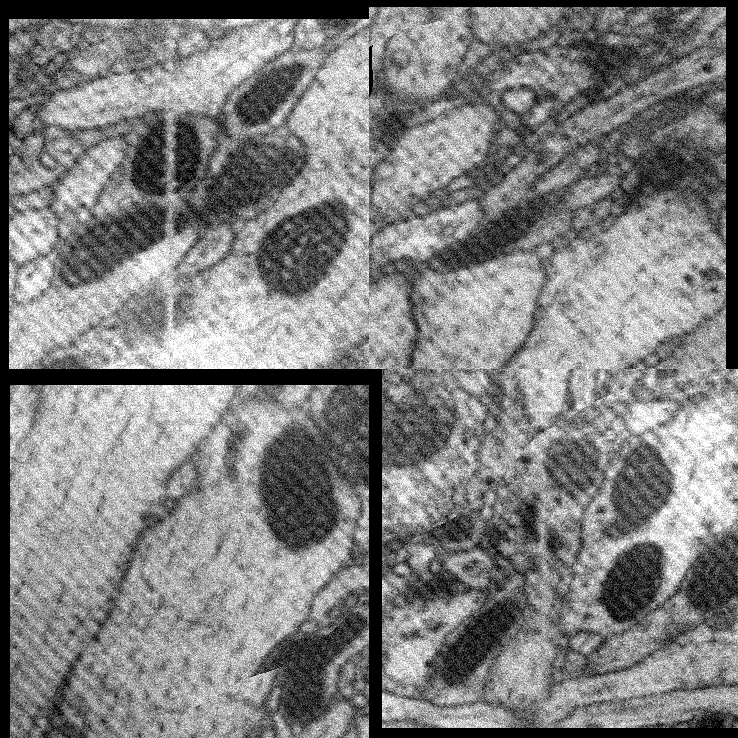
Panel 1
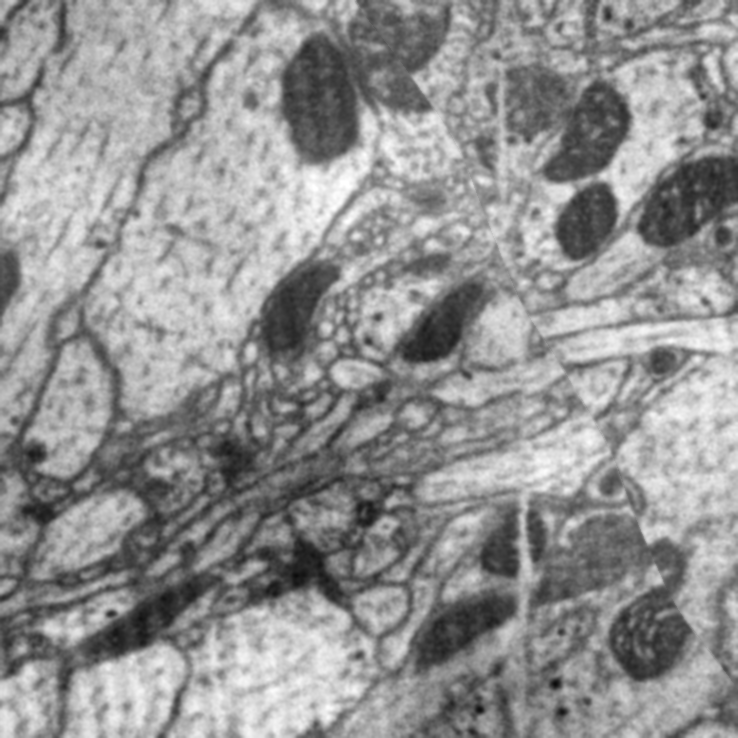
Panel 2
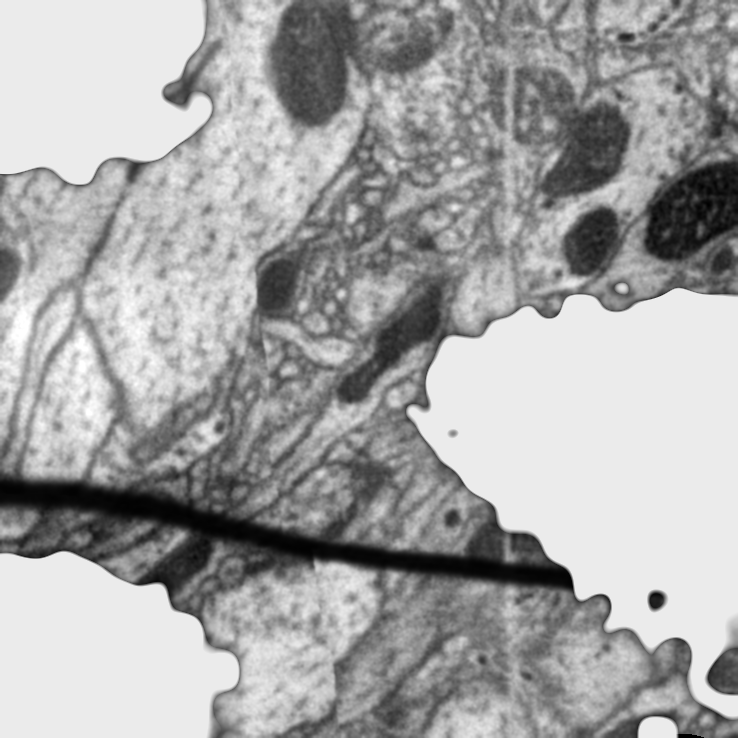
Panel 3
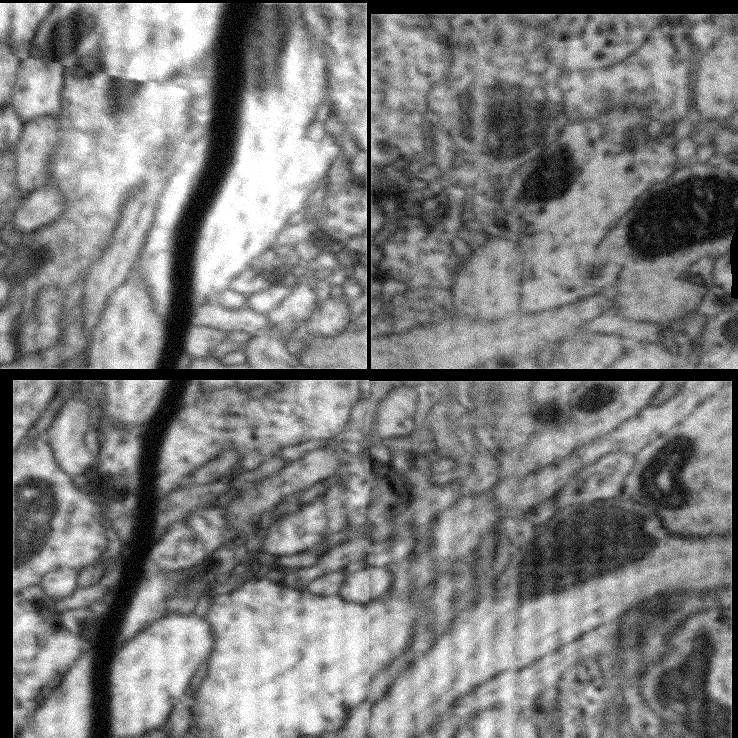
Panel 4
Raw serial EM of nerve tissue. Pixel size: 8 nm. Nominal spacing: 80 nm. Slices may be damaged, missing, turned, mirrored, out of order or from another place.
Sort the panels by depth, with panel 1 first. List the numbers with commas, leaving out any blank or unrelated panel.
1, 2, 3, 4

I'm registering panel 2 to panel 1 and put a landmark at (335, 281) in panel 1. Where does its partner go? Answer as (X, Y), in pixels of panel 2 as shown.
(688, 660)

